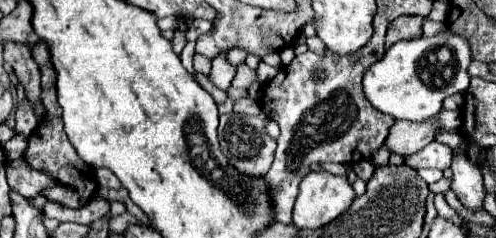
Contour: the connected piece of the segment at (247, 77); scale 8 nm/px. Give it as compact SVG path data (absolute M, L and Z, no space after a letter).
M247 64L237 66L237 74L235 74L235 78L233 78L233 86L235 86L235 88L247 90L255 80L257 80L257 76L255 76L255 72L251 72L251 70L247 68Z

